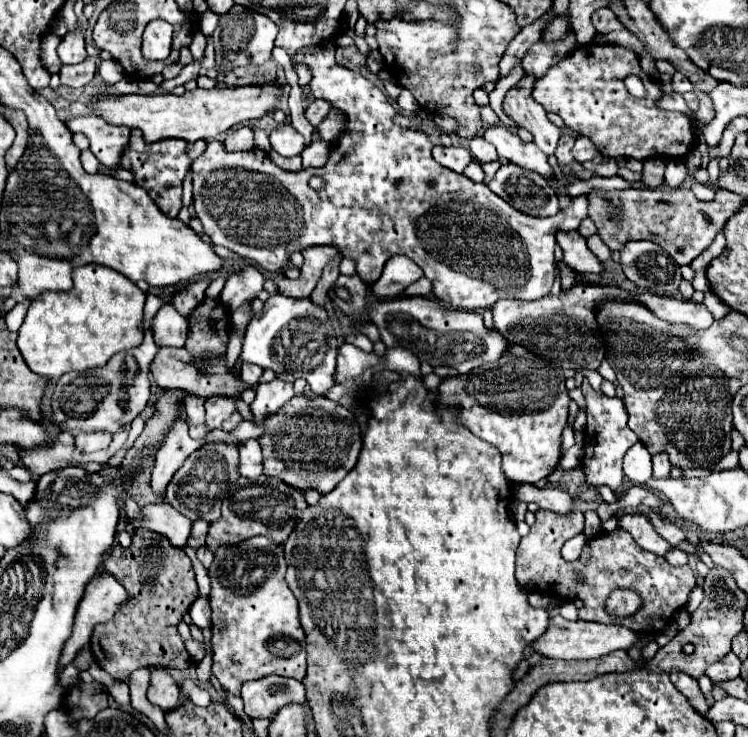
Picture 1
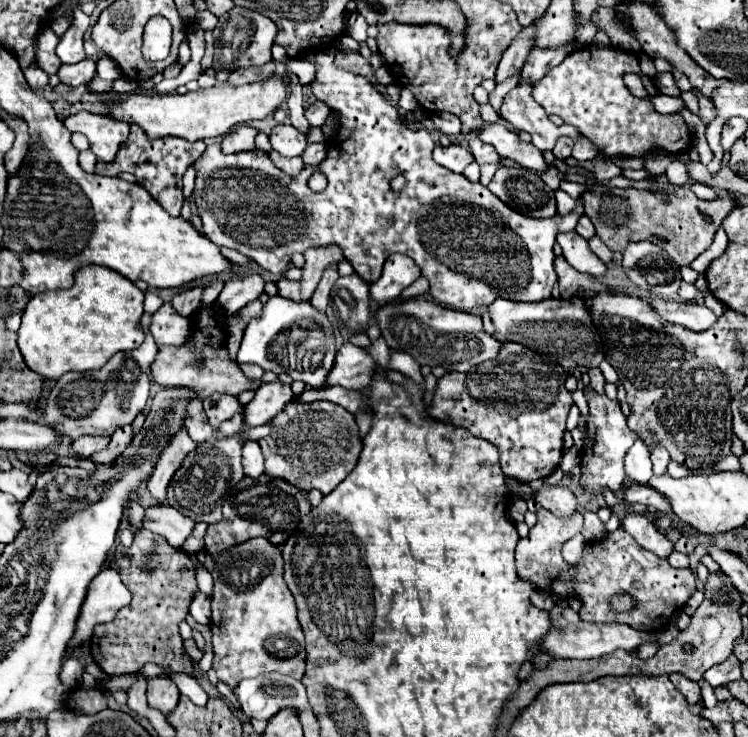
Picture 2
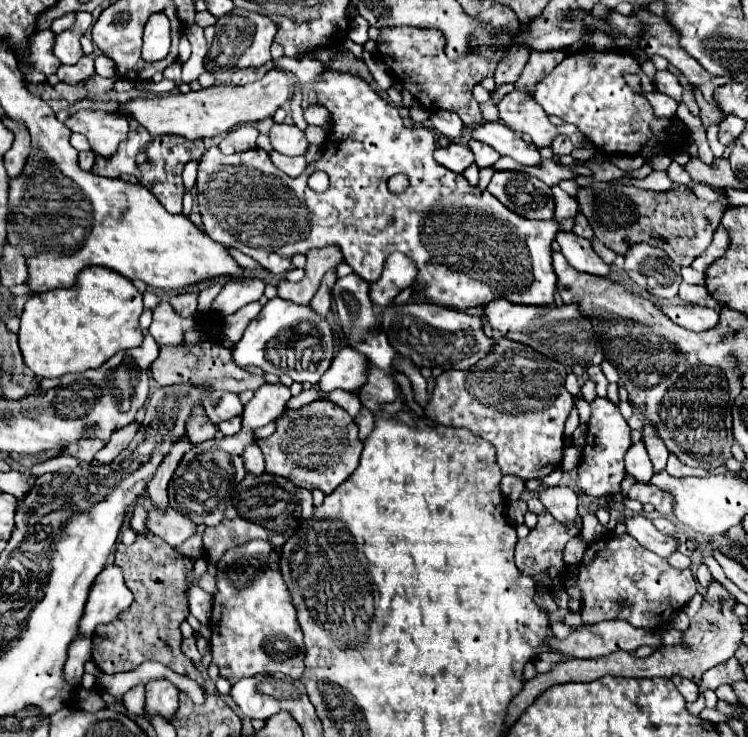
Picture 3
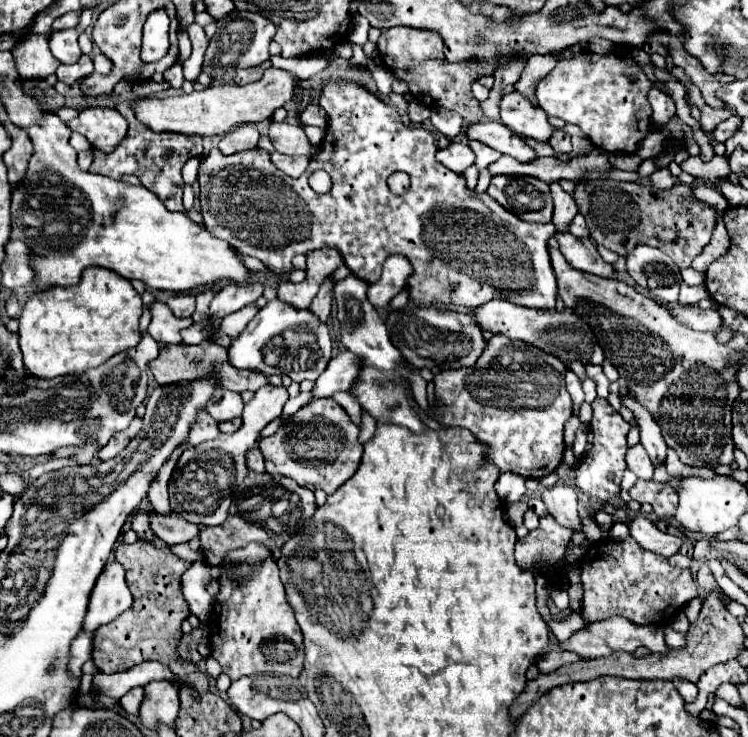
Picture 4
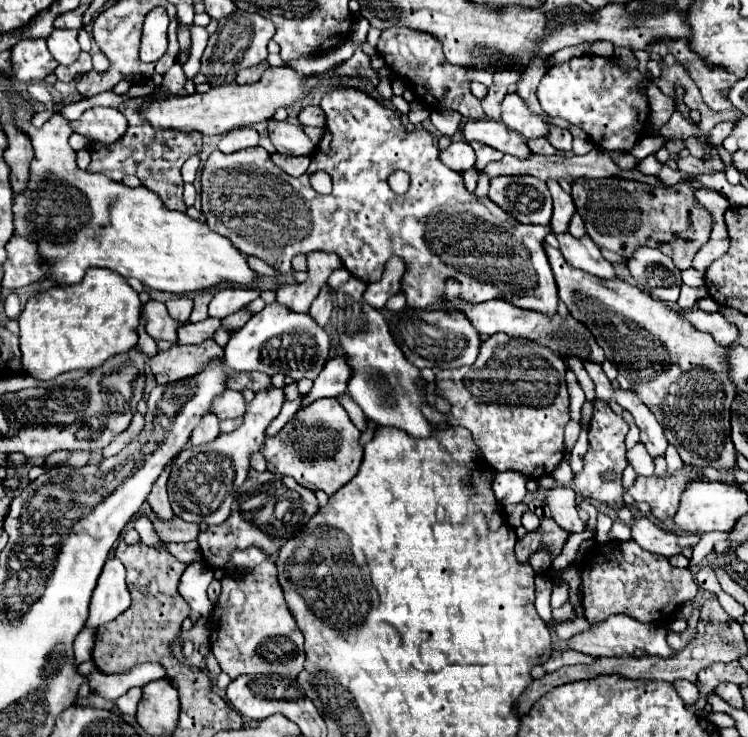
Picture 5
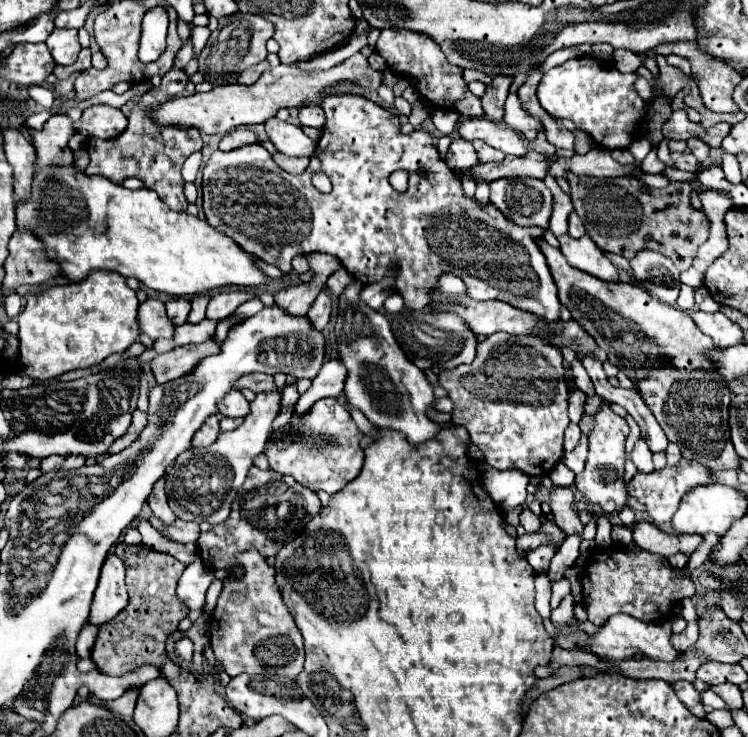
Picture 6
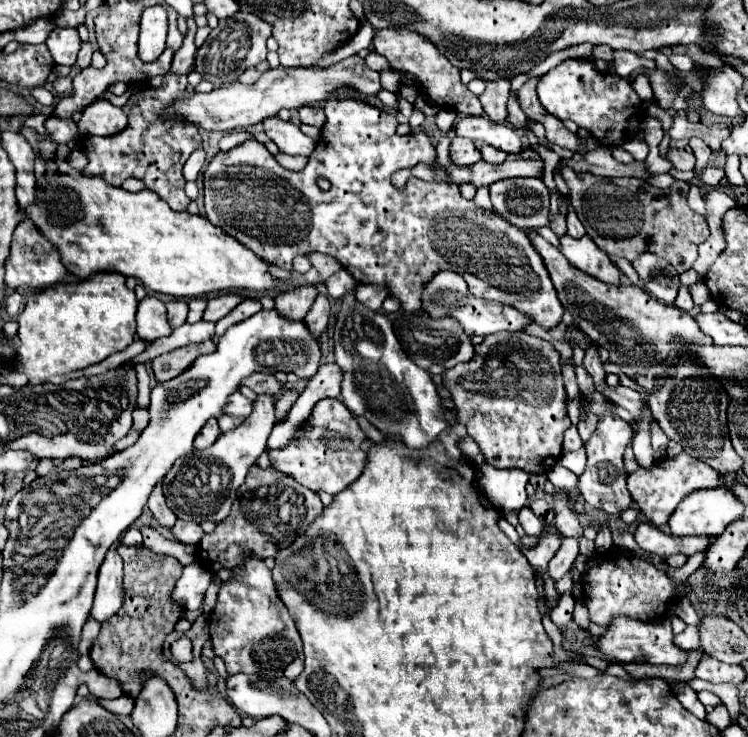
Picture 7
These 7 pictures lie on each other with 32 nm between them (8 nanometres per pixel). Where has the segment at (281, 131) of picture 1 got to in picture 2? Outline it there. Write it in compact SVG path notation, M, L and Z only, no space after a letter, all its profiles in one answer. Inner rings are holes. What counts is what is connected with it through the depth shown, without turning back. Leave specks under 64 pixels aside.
M290 124L274 126L270 132L270 142L272 142L272 148L282 156L302 156L304 148L308 146L306 136Z

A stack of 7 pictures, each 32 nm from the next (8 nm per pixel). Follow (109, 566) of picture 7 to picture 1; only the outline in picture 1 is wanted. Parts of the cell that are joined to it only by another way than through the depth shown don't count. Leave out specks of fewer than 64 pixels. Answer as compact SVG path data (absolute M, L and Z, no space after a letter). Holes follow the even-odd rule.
M100 572L96 578L92 578L92 582L86 586L82 602L78 604L74 630L62 650L60 666L72 662L76 652L90 642L92 628L96 624L112 620L120 604L124 604L124 600L128 598L128 590L112 574Z

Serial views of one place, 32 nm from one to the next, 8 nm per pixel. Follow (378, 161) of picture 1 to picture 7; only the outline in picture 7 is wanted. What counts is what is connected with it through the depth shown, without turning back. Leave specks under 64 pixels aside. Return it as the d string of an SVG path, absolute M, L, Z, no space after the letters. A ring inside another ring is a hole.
M328 100L324 104L324 112L328 120L322 128L320 142L306 168L300 172L282 168L268 148L254 138L228 152L218 152L204 172L206 218L264 260L284 270L292 270L292 260L296 256L312 252L330 254L342 262L356 282L388 288L388 294L400 300L404 312L420 308L420 288L424 280L428 280L436 270L450 268L462 274L468 290L476 298L508 304L518 312L524 312L524 316L542 326L546 332L554 330L562 322L564 308L556 296L542 258L536 254L526 236L526 230L514 228L498 214L478 210L474 202L460 196L456 184L430 184L420 178L410 178L404 188L396 188L392 184L392 174L396 170L412 168L422 160L434 160L436 154L430 136L422 132L398 136L398 120L394 114L356 100ZM244 176L250 184L254 184L252 188L244 188ZM318 178L330 180L332 188L322 190L318 186Z

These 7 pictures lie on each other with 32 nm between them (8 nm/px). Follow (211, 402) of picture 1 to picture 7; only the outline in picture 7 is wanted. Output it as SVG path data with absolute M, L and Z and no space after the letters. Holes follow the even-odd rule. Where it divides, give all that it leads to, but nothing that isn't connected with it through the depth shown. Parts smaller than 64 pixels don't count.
M234 392L230 398L228 398L228 406L226 406L226 414L232 414L232 416L248 416L254 408L254 402L248 400L246 396L242 396L240 392Z

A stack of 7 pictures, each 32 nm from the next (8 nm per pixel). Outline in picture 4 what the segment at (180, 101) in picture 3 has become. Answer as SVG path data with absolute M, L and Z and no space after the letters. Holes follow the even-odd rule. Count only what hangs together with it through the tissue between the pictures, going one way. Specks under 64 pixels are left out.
M268 68L262 80L238 86L238 84L222 84L210 86L204 92L166 96L166 98L142 98L132 108L140 122L144 122L154 132L180 132L180 134L200 134L200 136L216 136L226 134L240 124L254 124L272 118L274 110L286 106L302 96L302 86L298 78L280 68Z

